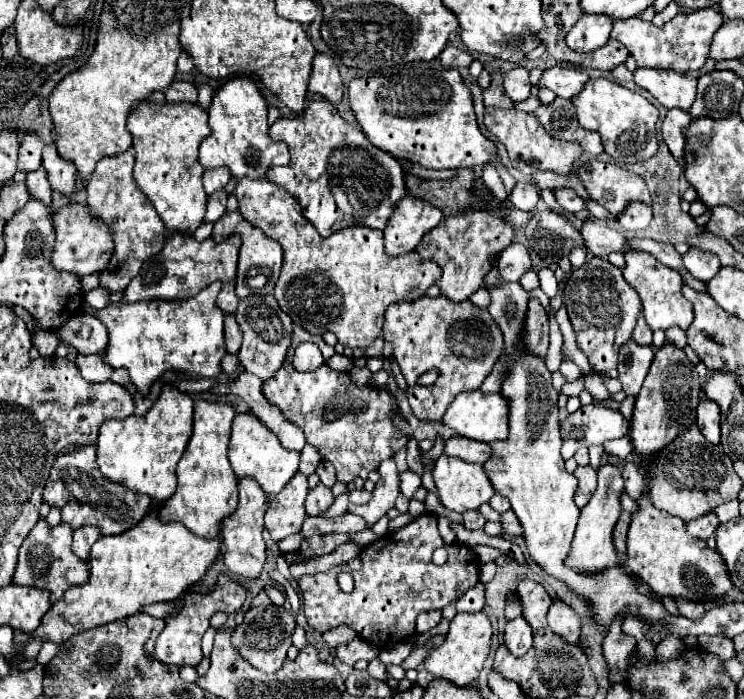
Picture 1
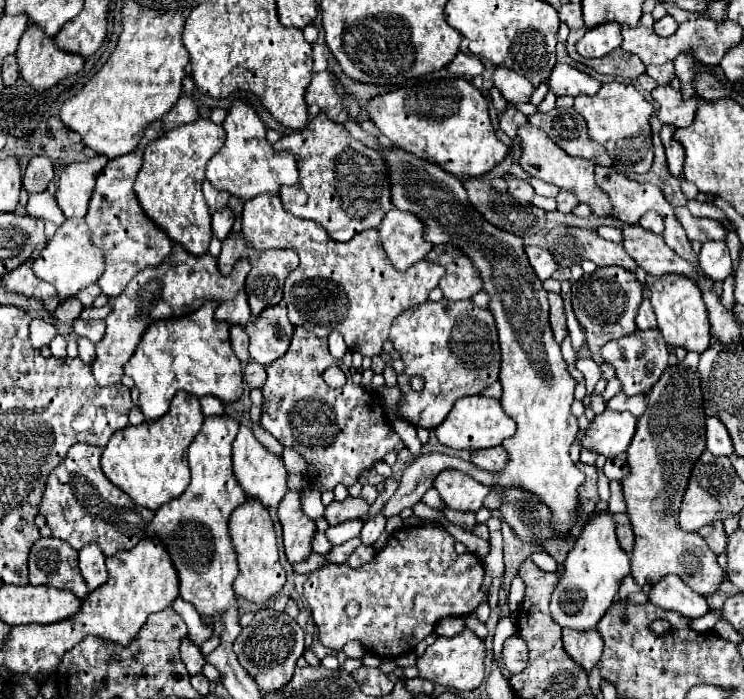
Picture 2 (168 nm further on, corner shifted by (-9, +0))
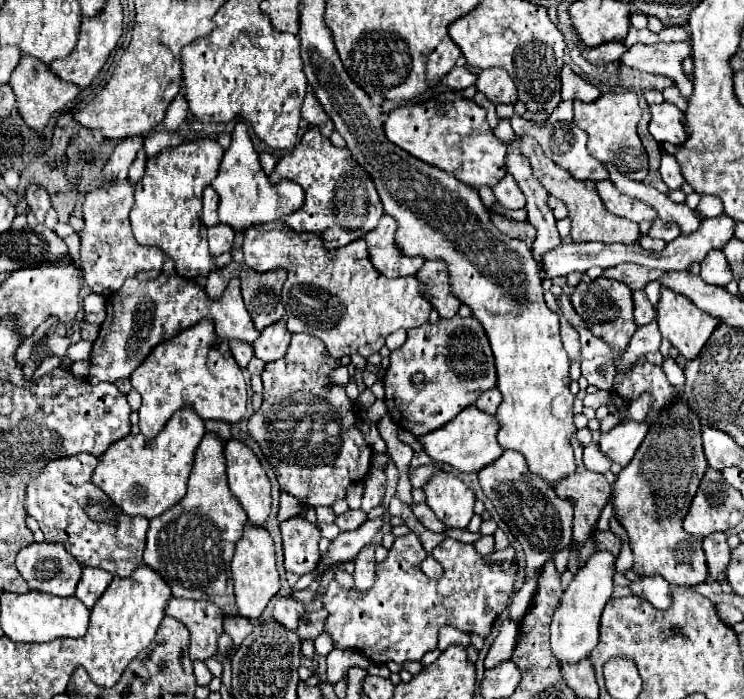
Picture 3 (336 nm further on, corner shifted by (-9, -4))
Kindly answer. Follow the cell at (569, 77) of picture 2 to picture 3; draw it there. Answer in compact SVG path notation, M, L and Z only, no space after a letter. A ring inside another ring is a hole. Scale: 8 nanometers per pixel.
M567 64L561 70L561 98L563 100L583 100L583 102L593 102L601 96L601 92L585 82L581 76L577 76Z

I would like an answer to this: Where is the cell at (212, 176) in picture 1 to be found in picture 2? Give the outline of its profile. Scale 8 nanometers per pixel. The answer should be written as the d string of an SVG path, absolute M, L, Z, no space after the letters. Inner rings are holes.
M209 180L203 182L203 196L205 196L205 202L207 202L207 206L209 206L211 212L225 208L227 200L229 200L229 196L225 192L217 192L213 188L213 184L209 184Z

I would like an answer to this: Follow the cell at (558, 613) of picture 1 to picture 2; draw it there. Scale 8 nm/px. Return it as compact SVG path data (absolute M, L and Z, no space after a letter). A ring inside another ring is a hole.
M565 628L563 646L565 652L571 656L571 660L575 660L585 672L591 672L591 668L599 662L603 652L603 640L597 630L575 632L571 628Z

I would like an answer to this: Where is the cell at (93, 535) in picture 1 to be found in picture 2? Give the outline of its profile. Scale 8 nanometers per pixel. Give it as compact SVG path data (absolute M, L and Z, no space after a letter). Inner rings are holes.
M87 544L79 552L79 570L81 570L81 576L83 576L89 592L93 592L105 584L105 580L107 580L105 556L97 548L97 544Z

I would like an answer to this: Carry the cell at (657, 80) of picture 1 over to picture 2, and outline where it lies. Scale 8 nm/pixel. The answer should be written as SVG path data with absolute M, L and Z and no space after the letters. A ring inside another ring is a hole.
M657 86L651 92L653 100L659 104L657 118L661 124L671 124L673 128L687 128L693 124L697 100L683 100L679 90L673 90L671 86Z

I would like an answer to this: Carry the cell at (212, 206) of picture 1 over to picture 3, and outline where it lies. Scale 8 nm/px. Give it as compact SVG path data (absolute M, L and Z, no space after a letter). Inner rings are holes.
M217 224L217 226L211 226L207 230L207 236L209 236L209 250L211 250L211 256L219 256L223 252L231 252L233 248L233 228L229 228L227 224Z

